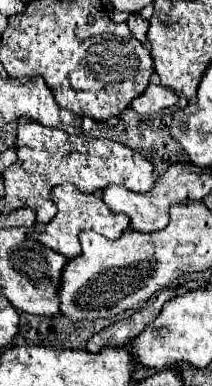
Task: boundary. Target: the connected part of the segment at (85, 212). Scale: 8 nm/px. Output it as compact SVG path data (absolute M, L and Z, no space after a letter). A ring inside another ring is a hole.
M64 183L64 185L54 187L54 189L52 189L52 199L54 199L54 203L56 203L56 207L58 207L58 213L56 213L54 219L44 227L44 231L36 235L36 239L38 239L42 245L46 245L46 247L50 247L50 249L54 249L54 251L66 255L68 259L74 259L76 255L80 255L80 241L78 241L78 233L80 233L80 231L90 229L90 231L96 231L96 233L108 237L108 239L118 239L118 237L130 227L128 215L110 211L108 205L102 201L100 195L80 193L72 183Z

